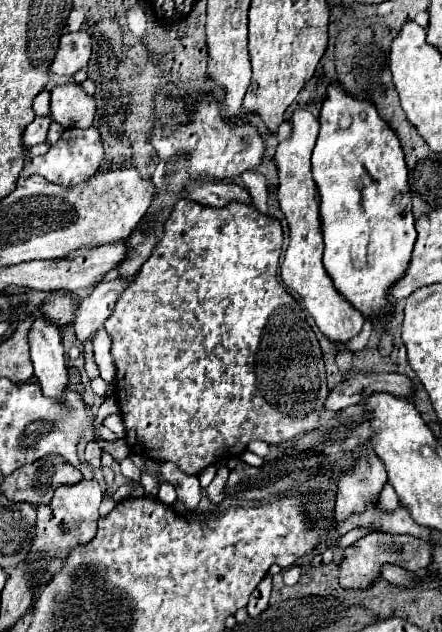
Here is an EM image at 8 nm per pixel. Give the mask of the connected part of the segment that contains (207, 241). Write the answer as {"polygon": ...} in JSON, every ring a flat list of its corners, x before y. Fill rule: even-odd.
{"polygon":[[183,198,175,204,169,220,165,222,165,236,161,244,153,250,149,260,141,266,139,282,135,286,129,286,117,306,115,314,107,318,105,330,111,336,111,356,117,368,115,374,115,390,125,392,127,398,117,398,121,418,127,430,127,444,133,454,139,454,149,460,169,460,179,470,187,474,199,474,203,468,219,464,221,460,237,458,245,452,247,444,251,440,263,440,271,446,279,446,285,442,291,442,297,434,303,434,307,430,315,430,319,426,319,418,327,400,327,382,325,382,325,366,319,342,315,338,315,332,307,324,307,316,301,310,301,306,293,300,293,296,277,282,277,264,283,244,283,230,279,220,273,220,269,216,263,216,255,208,247,204,229,204,225,208,209,208,199,202,191,202]]}

